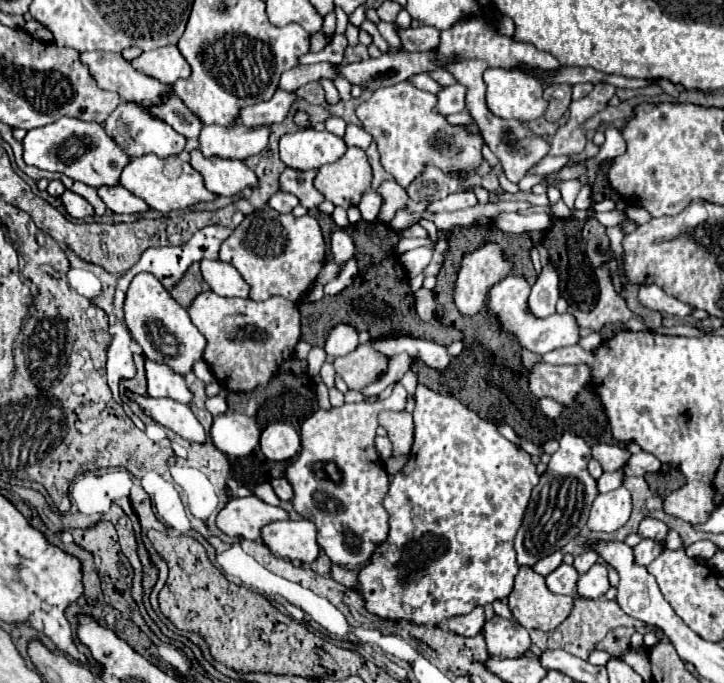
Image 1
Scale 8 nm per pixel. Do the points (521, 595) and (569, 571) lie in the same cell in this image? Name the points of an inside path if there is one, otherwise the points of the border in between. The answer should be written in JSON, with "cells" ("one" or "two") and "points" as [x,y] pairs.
{"cells":"two","points":[[545,578],[545,583],[549,591],[552,591],[556,594],[572,596]]}

